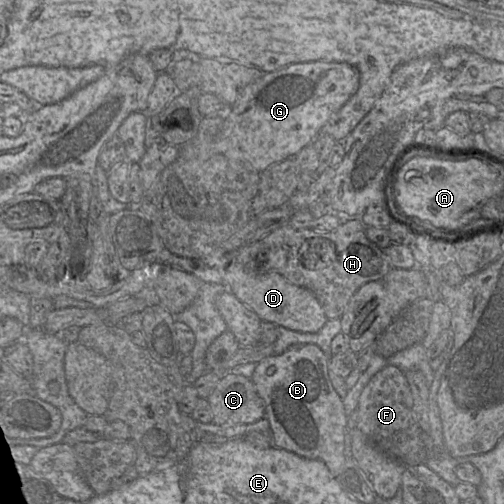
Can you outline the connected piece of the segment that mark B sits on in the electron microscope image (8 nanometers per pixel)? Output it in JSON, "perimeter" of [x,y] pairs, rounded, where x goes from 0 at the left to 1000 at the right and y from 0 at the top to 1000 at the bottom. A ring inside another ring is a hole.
{"perimeter":[[[625,683],[581,687],[560,702],[534,706],[514,718],[500,742],[512,782],[524,794],[542,883],[615,913],[637,913],[667,946],[685,919],[685,867],[690,857],[681,792],[665,776],[651,746],[653,712]]]}

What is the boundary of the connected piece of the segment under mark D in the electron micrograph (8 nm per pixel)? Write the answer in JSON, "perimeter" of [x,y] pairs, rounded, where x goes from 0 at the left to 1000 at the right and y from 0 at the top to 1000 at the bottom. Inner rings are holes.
{"perimeter":[[[464,514],[446,532],[446,562],[450,573],[524,639],[542,639],[583,657],[625,661],[651,635],[641,609],[619,577],[573,560],[554,540],[496,540]]]}

